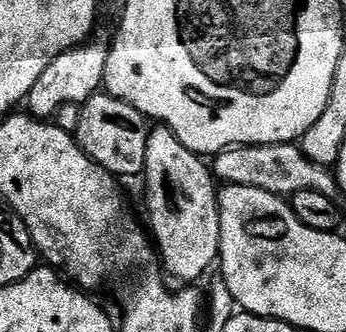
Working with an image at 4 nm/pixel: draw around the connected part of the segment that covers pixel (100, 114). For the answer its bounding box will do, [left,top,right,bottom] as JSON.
[76,91,150,178]

